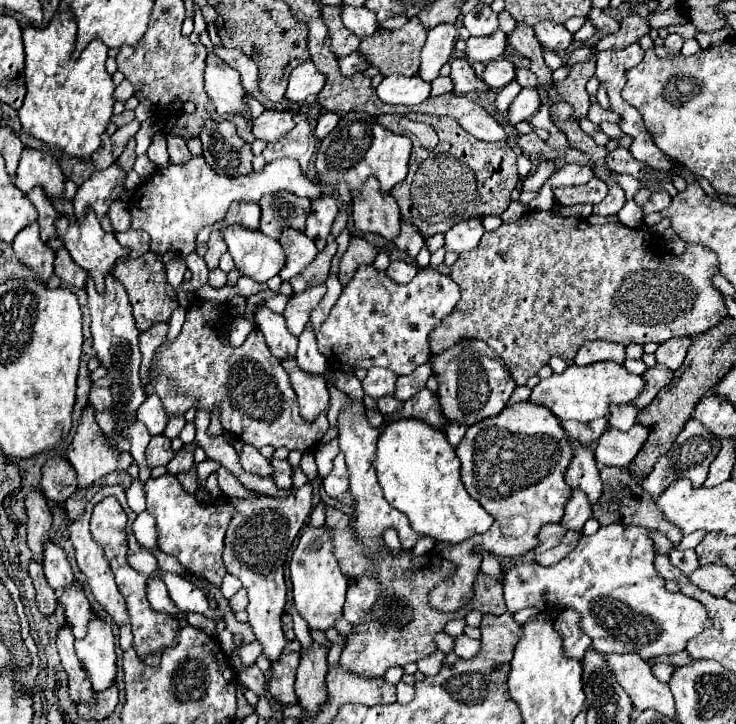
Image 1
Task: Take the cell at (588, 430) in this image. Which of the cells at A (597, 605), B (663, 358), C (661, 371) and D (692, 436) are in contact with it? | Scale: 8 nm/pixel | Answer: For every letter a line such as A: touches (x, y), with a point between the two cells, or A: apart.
A: apart
B: apart
C: apart
D: apart

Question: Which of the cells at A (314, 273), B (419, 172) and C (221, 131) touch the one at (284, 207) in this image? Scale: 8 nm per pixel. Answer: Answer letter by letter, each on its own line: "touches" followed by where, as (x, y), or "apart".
A: apart
B: apart
C: apart

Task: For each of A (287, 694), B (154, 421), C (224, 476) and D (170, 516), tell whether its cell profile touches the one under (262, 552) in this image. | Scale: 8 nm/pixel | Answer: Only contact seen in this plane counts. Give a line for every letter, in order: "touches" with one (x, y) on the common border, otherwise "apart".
A: touches (283, 634)
B: apart
C: touches (239, 497)
D: touches (224, 536)

